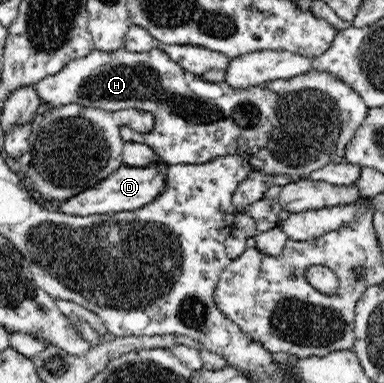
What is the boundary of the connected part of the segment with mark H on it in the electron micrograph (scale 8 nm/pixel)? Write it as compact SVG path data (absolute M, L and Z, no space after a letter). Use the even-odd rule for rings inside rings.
M94 48L87 57L68 62L59 73L46 77L35 85L38 98L44 105L60 107L69 104L92 106L111 112L124 109L141 109L154 116L154 129L150 133L137 133L124 126L121 137L125 142L143 143L154 152L159 161L168 164L200 164L224 157L238 155L256 171L266 175L289 175L292 182L304 180L312 171L336 161L340 163L345 147L355 132L366 122L368 109L362 97L348 83L326 71L310 71L297 77L269 81L268 84L249 89L234 89L226 81L208 82L204 77L188 73L178 63L168 58L161 49L146 53L130 53L120 48L103 52Z

